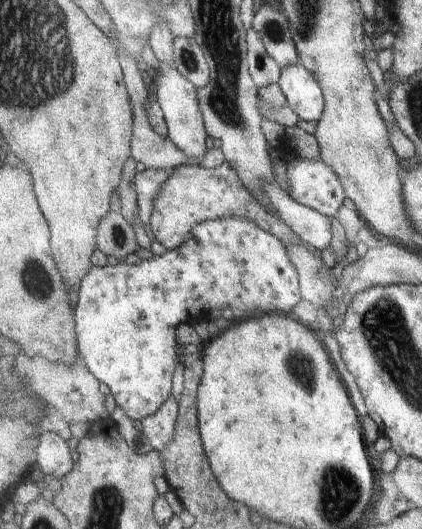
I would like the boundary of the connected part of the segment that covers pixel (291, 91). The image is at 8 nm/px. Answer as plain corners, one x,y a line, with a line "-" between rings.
301,63
282,69
278,86
288,99
289,107
305,121
319,121
326,101
317,78

